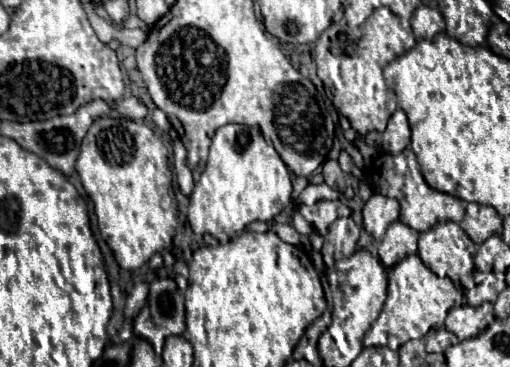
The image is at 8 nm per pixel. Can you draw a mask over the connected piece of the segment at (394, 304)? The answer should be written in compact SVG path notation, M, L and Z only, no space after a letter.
M408 256L404 258L400 264L392 266L388 270L388 298L386 304L378 316L378 320L372 324L370 332L366 334L363 340L364 347L388 346L392 350L398 350L404 342L412 340L412 338L422 338L430 328L440 328L444 326L446 314L448 310L455 306L456 300L462 300L462 289L452 284L449 278L440 278L424 266L424 262L420 260L420 256Z

